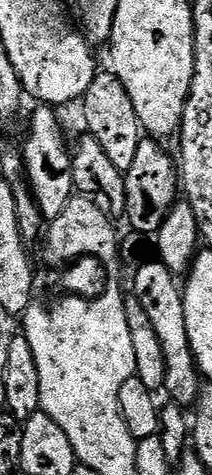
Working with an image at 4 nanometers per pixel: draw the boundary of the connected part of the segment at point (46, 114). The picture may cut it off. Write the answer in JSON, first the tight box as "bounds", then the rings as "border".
{"bounds":[24,106,76,221],"border":[[[35,106],[34,116],[30,119],[30,140],[26,143],[24,158],[26,175],[30,179],[30,188],[43,220],[53,221],[64,213],[64,209],[75,198],[76,190],[73,181],[73,161],[71,152],[66,152],[66,139],[62,136],[62,123],[53,106]]]}

